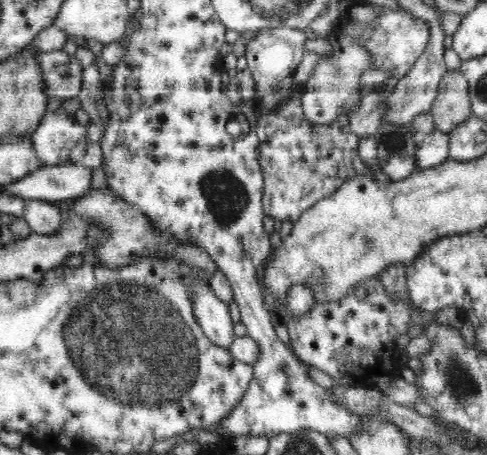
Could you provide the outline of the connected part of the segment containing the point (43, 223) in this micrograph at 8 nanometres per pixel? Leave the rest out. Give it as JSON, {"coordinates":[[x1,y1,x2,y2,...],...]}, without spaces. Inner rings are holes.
{"coordinates":[[25,200,22,217,29,223,29,228,42,235,53,234,61,228,64,214,61,205,42,200]]}

